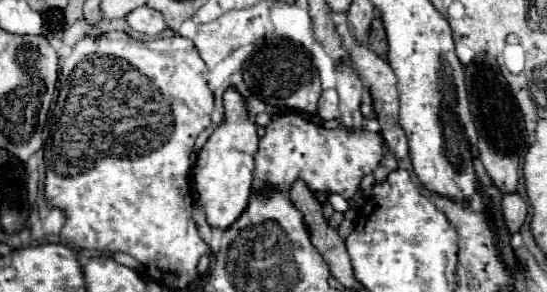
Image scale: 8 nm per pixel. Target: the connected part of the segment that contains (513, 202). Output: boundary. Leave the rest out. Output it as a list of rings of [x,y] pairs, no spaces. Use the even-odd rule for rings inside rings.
[[[518,192],[502,196],[502,214],[504,214],[504,222],[510,232],[520,230],[524,218],[526,218],[526,212],[528,212],[528,206]]]

